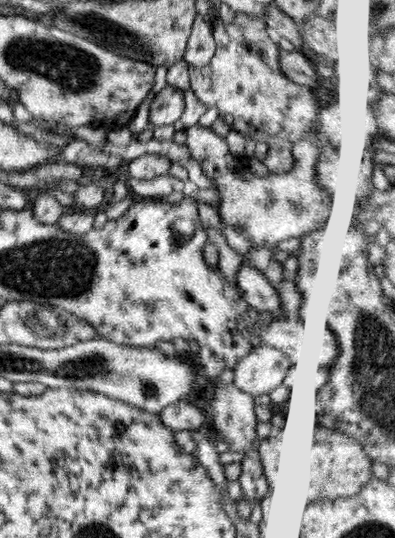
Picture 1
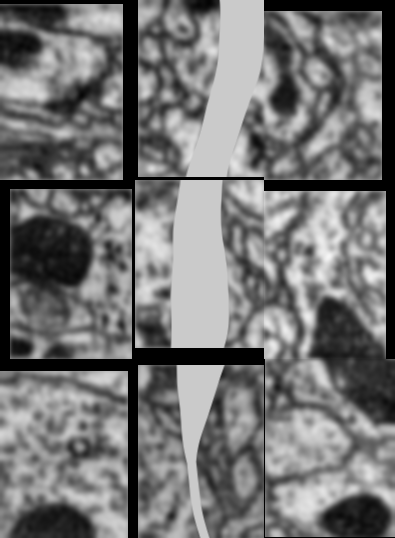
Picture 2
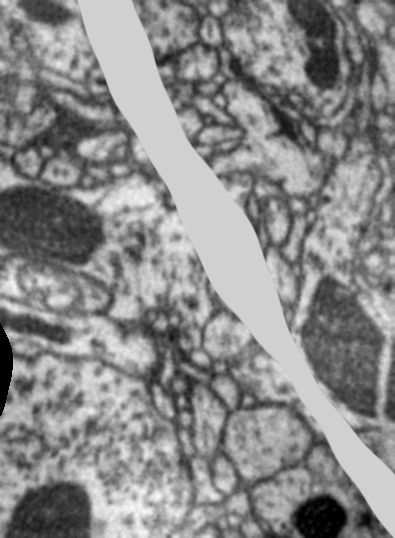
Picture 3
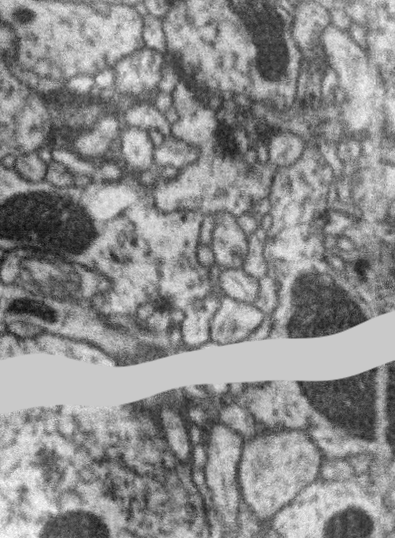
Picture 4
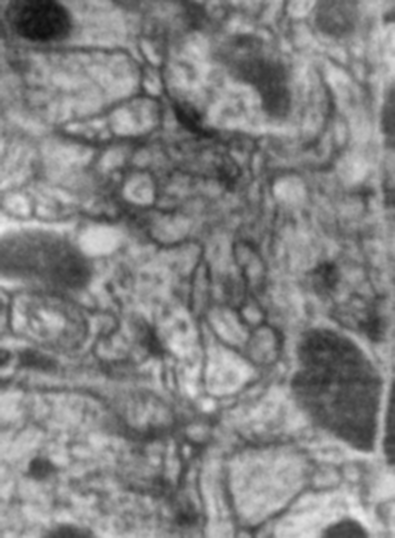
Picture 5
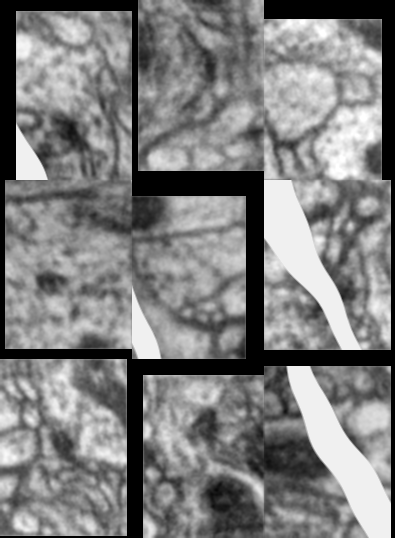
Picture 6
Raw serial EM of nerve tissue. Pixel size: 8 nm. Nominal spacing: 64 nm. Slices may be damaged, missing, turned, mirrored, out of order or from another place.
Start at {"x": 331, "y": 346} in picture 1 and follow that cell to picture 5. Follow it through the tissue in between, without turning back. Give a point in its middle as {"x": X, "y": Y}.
{"x": 228, "y": 324}

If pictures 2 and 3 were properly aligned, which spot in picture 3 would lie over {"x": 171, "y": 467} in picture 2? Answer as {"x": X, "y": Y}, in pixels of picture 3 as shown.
{"x": 157, "y": 446}

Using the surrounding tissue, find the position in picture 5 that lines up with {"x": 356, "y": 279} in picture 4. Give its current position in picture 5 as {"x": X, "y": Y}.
{"x": 373, "y": 339}

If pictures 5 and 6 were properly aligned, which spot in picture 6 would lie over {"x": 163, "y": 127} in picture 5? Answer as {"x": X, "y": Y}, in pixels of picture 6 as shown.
{"x": 44, "y": 456}

